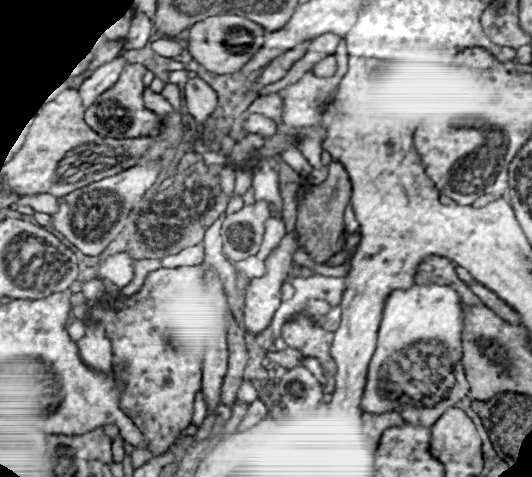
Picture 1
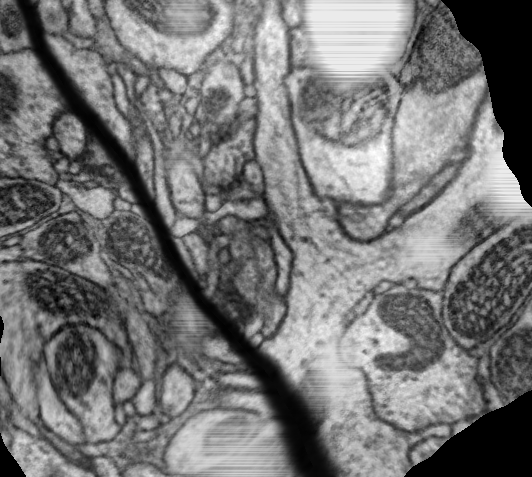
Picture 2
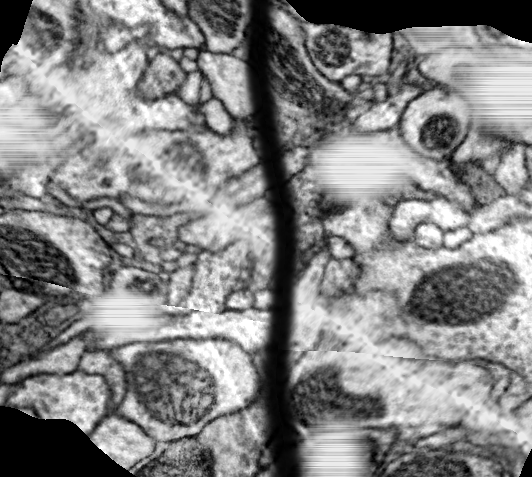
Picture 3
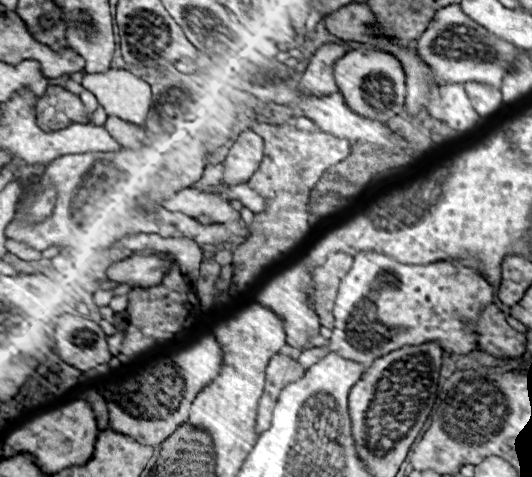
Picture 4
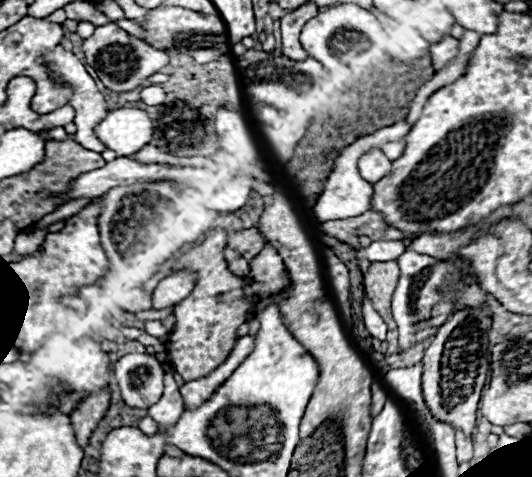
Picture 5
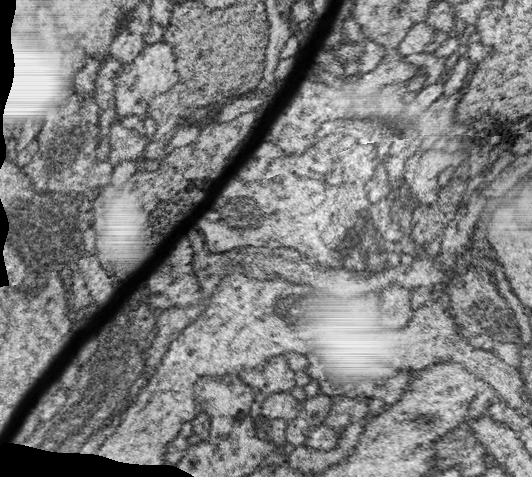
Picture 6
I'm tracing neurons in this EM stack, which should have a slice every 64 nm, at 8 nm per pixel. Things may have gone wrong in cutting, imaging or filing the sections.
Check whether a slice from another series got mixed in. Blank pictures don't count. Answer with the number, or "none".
6

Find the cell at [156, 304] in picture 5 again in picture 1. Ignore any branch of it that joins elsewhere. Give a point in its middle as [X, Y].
[263, 297]

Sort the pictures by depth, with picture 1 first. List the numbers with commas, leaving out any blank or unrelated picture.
1, 2, 3, 4, 5

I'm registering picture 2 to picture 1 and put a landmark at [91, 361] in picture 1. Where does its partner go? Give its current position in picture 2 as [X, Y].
[61, 118]

